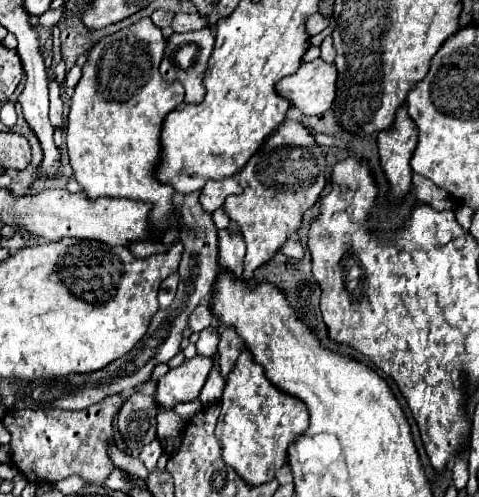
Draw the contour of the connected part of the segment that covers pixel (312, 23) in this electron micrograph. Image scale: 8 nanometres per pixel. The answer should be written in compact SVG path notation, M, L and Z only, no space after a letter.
M312 14L312 16L306 20L306 30L308 30L308 34L320 34L326 26L328 26L328 20L324 20L322 14Z

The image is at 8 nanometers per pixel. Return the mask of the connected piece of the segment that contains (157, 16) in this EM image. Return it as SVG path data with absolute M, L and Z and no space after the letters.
M158 9L151 15L151 19L154 24L156 24L156 26L163 29L165 27L170 26L174 15L175 14L171 12Z

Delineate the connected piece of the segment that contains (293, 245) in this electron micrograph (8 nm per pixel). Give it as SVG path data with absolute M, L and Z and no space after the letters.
M288 240L280 249L289 258L300 260L304 256L304 249L299 241Z

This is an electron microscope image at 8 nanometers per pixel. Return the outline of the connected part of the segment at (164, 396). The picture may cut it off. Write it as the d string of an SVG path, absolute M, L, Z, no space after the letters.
M200 356L184 360L180 366L170 368L170 372L162 376L156 384L156 406L170 410L180 402L196 400L210 374L210 368L212 360Z

